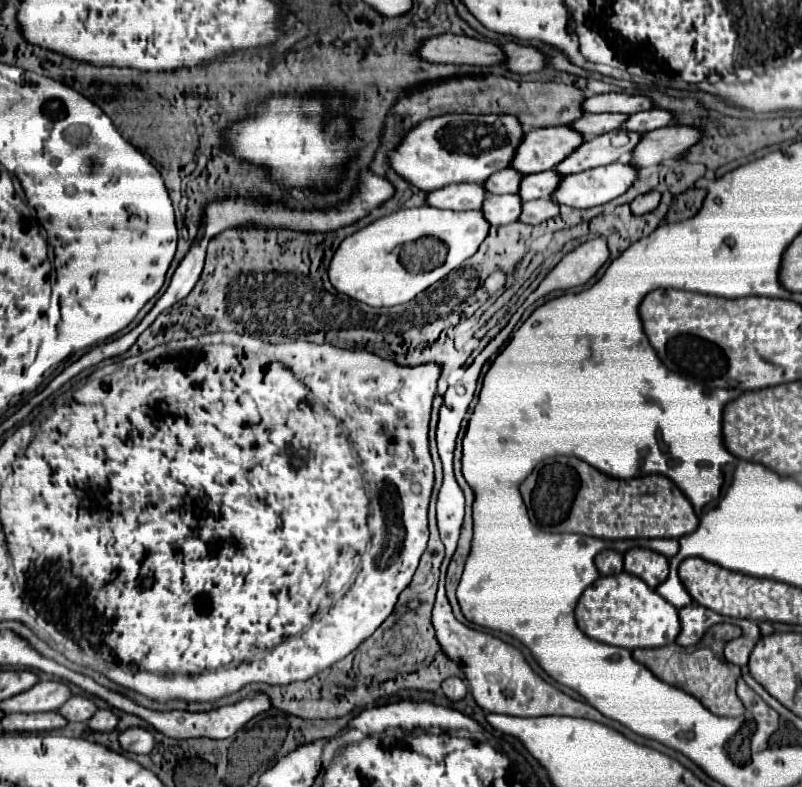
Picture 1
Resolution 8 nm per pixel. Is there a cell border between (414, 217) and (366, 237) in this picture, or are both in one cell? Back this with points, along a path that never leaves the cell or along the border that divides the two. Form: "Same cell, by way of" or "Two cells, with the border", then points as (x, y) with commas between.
Same cell, by way of (390, 224)

